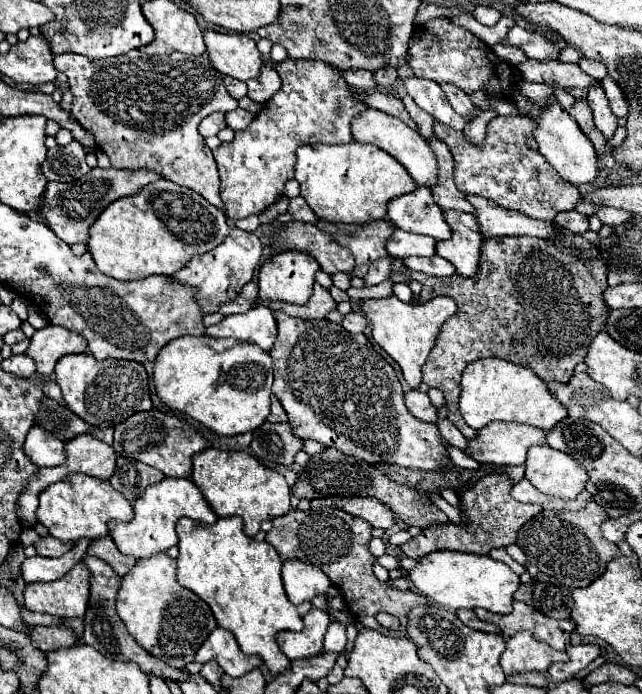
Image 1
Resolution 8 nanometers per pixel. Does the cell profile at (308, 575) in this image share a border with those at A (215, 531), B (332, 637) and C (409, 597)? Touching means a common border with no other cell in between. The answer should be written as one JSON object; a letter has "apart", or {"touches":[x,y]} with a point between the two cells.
{"A":{"touches":[283,586]},"B":"apart","C":{"touches":[313,566]}}

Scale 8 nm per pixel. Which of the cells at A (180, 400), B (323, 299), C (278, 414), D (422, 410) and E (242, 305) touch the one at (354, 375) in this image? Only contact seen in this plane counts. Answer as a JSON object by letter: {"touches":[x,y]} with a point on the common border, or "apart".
{"A":{"touches":[272,372]},"B":{"touches":[299,318]},"C":{"touches":[281,406]},"D":{"touches":[413,414]},"E":"apart"}

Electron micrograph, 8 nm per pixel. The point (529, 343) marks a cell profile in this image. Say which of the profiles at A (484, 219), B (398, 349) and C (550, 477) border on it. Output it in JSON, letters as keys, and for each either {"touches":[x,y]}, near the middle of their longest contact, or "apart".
{"A":{"touches":[519,235]},"B":{"touches":[441,326]},"C":"apart"}

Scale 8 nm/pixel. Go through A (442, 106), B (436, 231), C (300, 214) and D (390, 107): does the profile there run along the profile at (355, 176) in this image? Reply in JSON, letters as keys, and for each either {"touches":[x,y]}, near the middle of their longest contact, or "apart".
{"A":"apart","B":{"touches":[395,197]},"C":{"touches":[309,207]},"D":"apart"}

